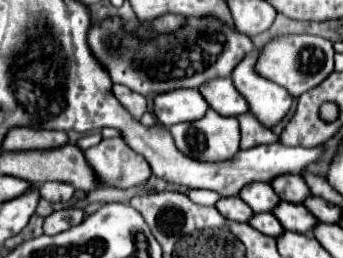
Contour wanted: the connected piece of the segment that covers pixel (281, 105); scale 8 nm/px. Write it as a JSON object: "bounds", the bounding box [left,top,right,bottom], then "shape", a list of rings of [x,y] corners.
{"bounds":[232,52,294,128],"shape":[[[258,52],[246,56],[238,64],[238,68],[234,68],[232,80],[234,80],[234,86],[238,88],[238,92],[246,98],[250,112],[264,126],[274,128],[290,112],[294,100],[288,94],[288,90],[284,90],[282,86],[276,86],[274,82],[258,76],[254,72],[256,54]]]}

